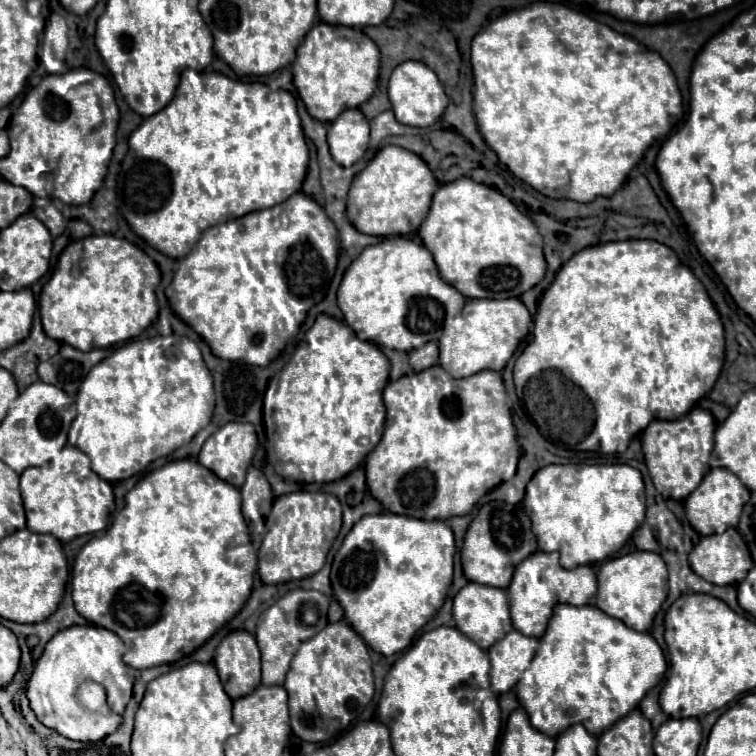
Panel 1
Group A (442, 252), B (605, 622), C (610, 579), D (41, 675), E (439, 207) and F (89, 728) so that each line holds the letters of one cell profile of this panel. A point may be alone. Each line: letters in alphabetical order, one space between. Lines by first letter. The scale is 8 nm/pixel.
A E
B
C
D F

